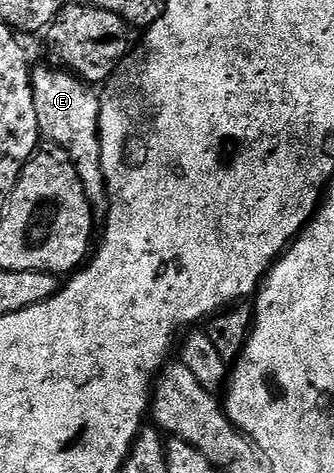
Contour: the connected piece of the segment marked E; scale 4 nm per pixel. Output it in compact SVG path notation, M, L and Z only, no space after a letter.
M35 67L31 73L31 88L35 94L35 108L40 132L69 153L77 165L87 199L96 212L106 212L107 178L103 176L101 145L99 144L100 96L94 86L88 85L70 70L54 71L51 67Z

